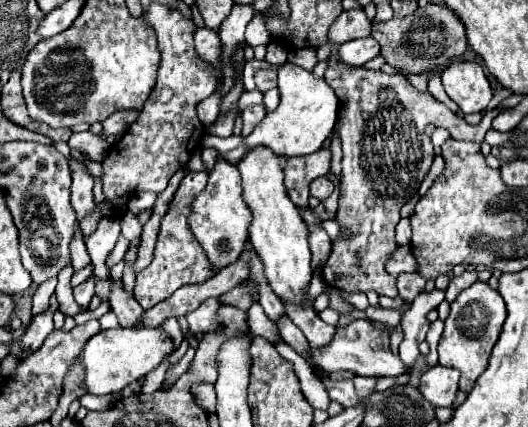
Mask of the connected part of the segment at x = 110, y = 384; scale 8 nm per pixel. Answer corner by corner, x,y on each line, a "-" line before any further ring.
113,328
101,330
99,334
91,336
79,356
79,362
85,370
83,388
91,396
107,396
113,392
123,390
127,384
145,378
149,370
153,370
165,354
171,354
175,348
167,332
157,328

